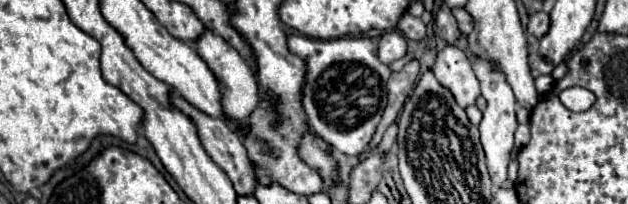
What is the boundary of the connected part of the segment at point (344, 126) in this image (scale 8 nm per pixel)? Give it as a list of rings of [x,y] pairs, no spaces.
[[[291,35],[287,39],[289,51],[305,61],[303,111],[311,129],[325,139],[333,149],[345,155],[359,155],[385,109],[385,83],[391,69],[377,59],[377,45],[369,37],[341,37],[331,41],[309,39],[305,35]]]

